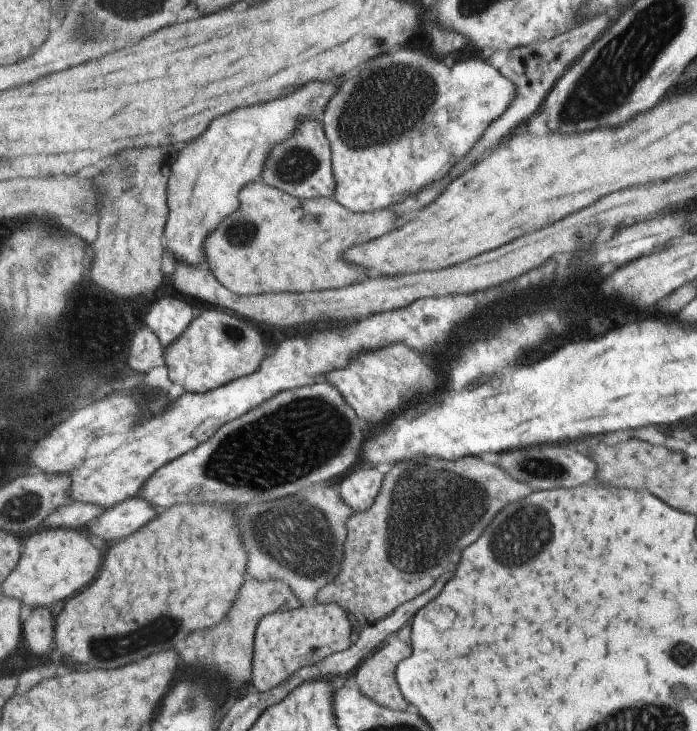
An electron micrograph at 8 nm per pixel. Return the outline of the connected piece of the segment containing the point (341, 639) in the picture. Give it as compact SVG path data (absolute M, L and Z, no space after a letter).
M319 602L315 606L271 612L269 616L265 616L265 620L261 620L261 626L257 628L257 648L253 658L251 686L257 692L267 692L291 674L295 674L299 668L317 664L331 654L345 652L353 646L351 634L351 620L339 604Z

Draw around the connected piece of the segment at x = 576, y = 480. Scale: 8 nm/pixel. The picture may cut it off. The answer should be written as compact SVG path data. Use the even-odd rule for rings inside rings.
M537 446L537 448L525 448L525 450L515 450L507 452L501 456L501 466L505 468L507 474L517 478L519 482L525 482L535 488L535 492L545 492L545 490L563 490L563 488L573 488L573 486L583 486L585 482L591 482L597 474L597 466L593 462L591 454L585 454L579 446Z

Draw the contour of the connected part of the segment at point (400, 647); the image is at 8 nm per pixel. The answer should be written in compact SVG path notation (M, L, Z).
M397 634L387 638L383 648L379 648L359 666L359 670L355 670L361 692L385 708L405 710L409 704L403 698L401 686L397 682L397 666L411 654L411 644L403 642Z

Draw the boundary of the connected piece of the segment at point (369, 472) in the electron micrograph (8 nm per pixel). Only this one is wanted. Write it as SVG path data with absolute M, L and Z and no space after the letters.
M361 468L347 476L343 484L337 488L345 504L355 512L369 512L373 504L377 504L377 498L381 496L381 484L383 474L377 468Z

